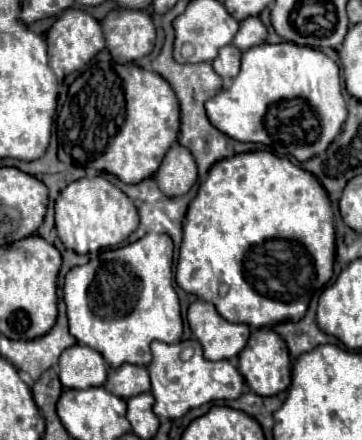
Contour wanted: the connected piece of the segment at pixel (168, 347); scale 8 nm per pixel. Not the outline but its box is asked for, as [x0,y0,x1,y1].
[148,340,244,420]

